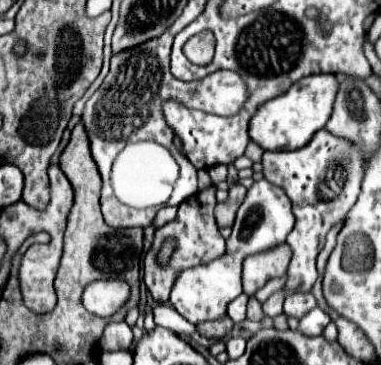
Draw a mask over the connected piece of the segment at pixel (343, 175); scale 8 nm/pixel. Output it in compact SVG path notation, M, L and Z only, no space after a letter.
M322 128L304 148L292 152L264 152L262 166L264 178L280 186L290 196L296 216L296 226L286 238L288 246L292 248L288 284L284 290L272 294L264 302L264 314L274 318L282 314L282 304L288 294L312 290L316 282L316 256L324 246L326 234L330 232L330 228L346 218L360 194L360 184L364 178L364 158L360 156L360 148L352 148L348 140L332 136L326 128Z

